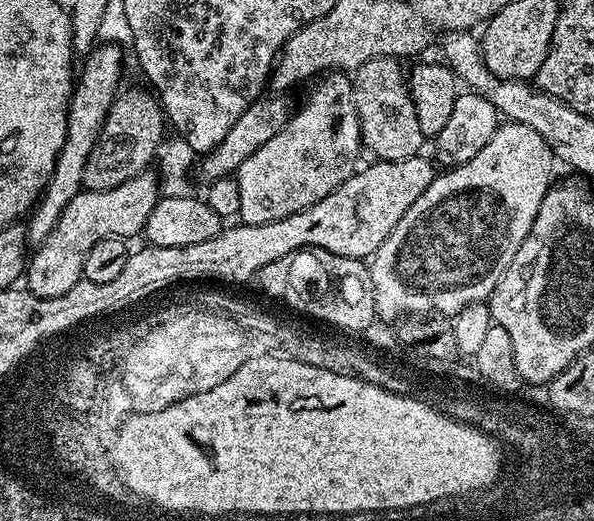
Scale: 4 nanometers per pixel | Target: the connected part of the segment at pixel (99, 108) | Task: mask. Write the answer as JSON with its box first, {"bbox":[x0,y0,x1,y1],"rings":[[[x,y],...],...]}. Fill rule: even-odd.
{"bbox":[26,42,124,245],"rings":[[[100,42],[94,49],[82,60],[83,72],[78,72],[77,82],[71,88],[71,103],[67,107],[67,136],[65,145],[61,145],[61,153],[57,157],[57,165],[45,185],[42,195],[40,195],[34,207],[31,208],[26,216],[27,241],[28,244],[38,245],[53,233],[53,225],[61,219],[61,213],[65,213],[65,205],[77,197],[77,193],[84,190],[83,178],[85,177],[85,165],[89,161],[89,153],[93,153],[93,145],[97,145],[97,137],[101,137],[101,129],[105,125],[105,117],[113,105],[115,96],[120,94],[121,86],[119,82],[123,79],[123,53],[124,48],[116,43]]]}

